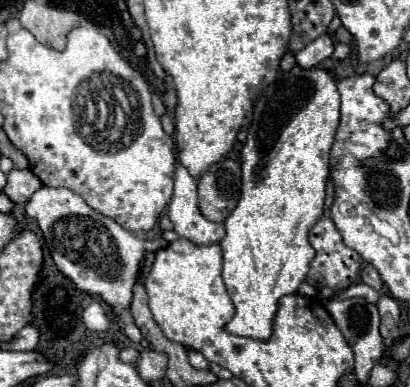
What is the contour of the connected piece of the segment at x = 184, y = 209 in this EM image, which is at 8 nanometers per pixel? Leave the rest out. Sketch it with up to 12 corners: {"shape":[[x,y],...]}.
{"shape":[[177,162],[167,214],[181,238],[215,244],[223,224],[197,206],[197,180]]}

